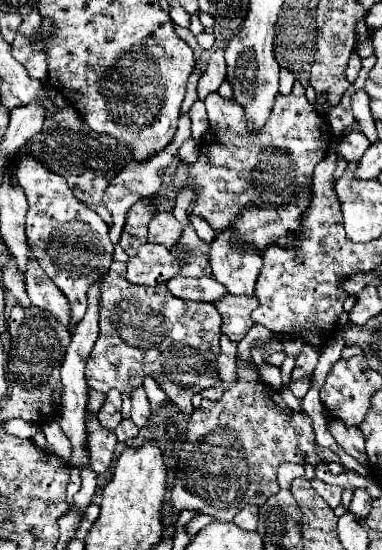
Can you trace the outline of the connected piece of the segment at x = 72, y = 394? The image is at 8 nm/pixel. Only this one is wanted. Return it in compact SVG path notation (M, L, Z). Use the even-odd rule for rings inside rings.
M94 282L88 288L88 310L86 316L80 320L80 324L76 326L76 330L72 332L72 340L68 344L60 374L62 374L62 396L60 396L60 414L56 418L56 422L60 424L60 428L64 430L64 434L68 436L68 440L72 442L72 464L74 468L80 470L80 478L82 478L82 488L80 492L74 496L76 506L80 506L80 510L84 512L86 506L92 502L94 490L96 490L96 472L92 468L88 468L88 446L86 446L86 402L88 402L88 386L86 386L86 378L84 378L84 368L86 368L86 360L88 354L92 352L92 346L98 338L98 310L100 310L100 282Z

